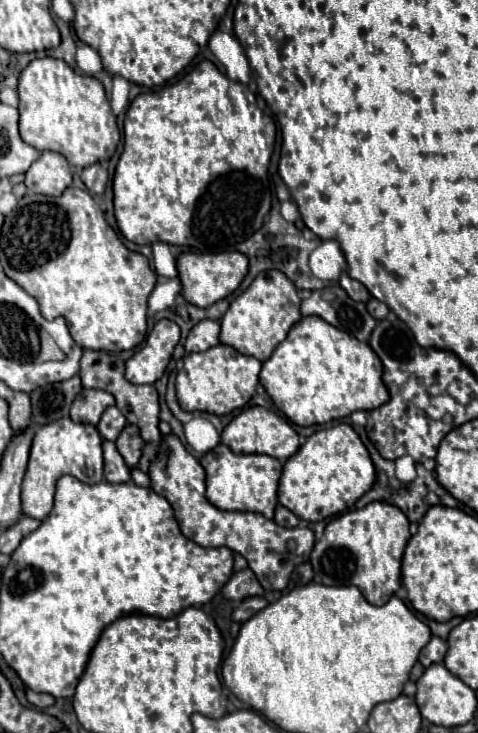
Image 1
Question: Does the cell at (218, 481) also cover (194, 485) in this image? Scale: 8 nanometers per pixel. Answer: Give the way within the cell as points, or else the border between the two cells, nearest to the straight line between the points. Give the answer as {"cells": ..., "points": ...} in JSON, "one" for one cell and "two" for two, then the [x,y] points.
{"cells":"two","points":[[200,458],[201,465],[206,473],[206,498],[216,508],[230,512],[253,512],[254,514],[261,514],[266,518],[274,519]]}

